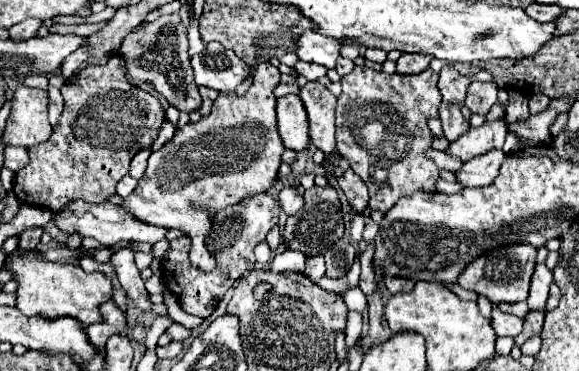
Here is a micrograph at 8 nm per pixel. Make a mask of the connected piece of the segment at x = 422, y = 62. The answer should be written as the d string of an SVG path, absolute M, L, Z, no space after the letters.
M402 54L396 60L396 72L398 74L420 74L430 66L432 56L418 56L418 54Z

